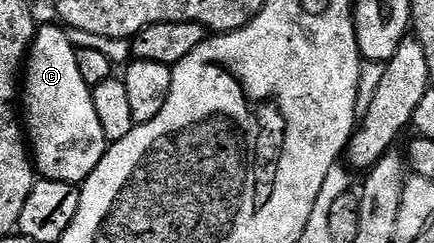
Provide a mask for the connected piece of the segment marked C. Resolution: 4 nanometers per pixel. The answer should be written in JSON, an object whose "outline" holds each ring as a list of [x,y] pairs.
{"outline":[[[53,25],[37,27],[24,63],[24,126],[37,173],[45,180],[81,184],[100,164],[108,143],[96,116],[92,88],[80,77],[70,35],[61,25]]]}

